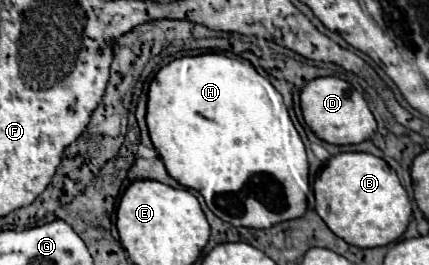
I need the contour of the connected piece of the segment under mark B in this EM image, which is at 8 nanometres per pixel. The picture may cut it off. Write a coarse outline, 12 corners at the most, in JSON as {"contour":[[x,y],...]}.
{"contour":[[342,152],[316,212],[356,248],[396,242],[412,206],[378,156]]}

